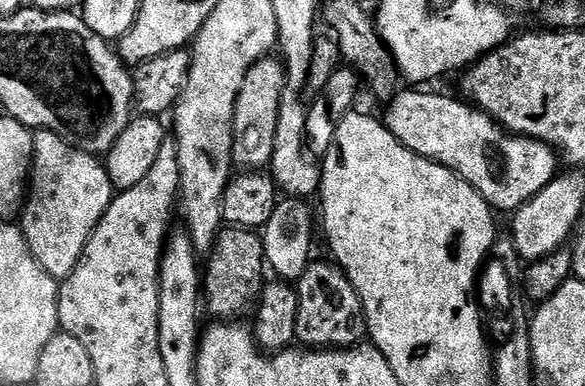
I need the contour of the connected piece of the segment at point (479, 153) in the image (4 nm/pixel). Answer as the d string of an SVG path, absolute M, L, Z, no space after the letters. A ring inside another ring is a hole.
M414 87L407 90L407 93L397 92L393 100L389 102L390 110L387 111L386 117L384 116L386 129L392 135L396 135L398 142L408 147L408 151L434 161L438 165L448 167L457 177L467 181L490 204L491 210L519 209L521 205L528 203L528 199L544 191L544 187L548 187L548 183L553 181L559 172L560 158L557 152L545 145L543 141L515 135L503 129L487 113L483 113L481 109L457 96L454 98L445 97L442 93L422 93L426 91L419 91Z

